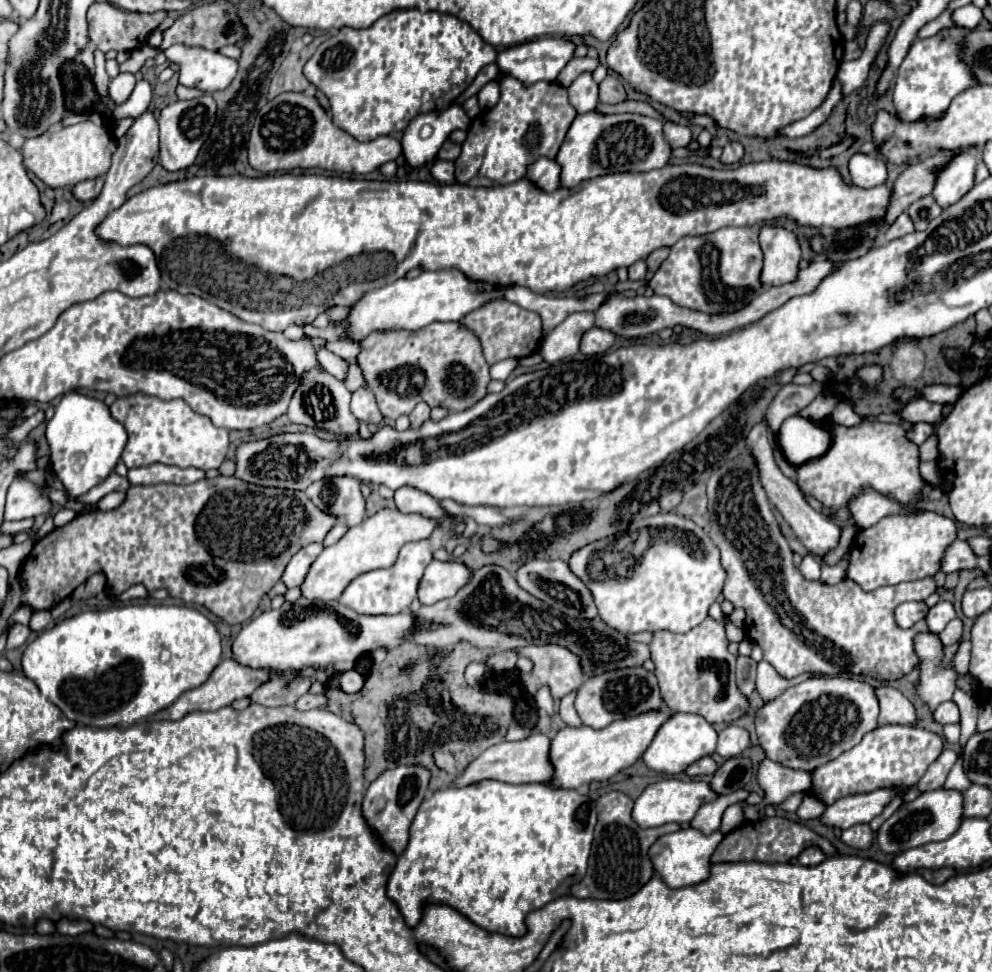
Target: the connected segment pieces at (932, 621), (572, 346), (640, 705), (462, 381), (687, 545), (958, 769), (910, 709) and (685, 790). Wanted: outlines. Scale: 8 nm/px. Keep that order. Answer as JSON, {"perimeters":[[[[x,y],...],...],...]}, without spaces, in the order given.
{"perimeters":[[[[942,600],[942,602],[938,602],[936,606],[932,606],[930,612],[928,612],[928,616],[926,616],[928,630],[934,632],[934,634],[940,634],[952,618],[956,618],[954,606],[952,606],[948,600]]],[[[574,312],[560,322],[544,340],[540,356],[544,362],[554,364],[568,356],[578,354],[580,338],[594,326],[594,312]]],[[[634,666],[634,668],[602,672],[598,676],[588,676],[576,692],[574,706],[582,724],[592,728],[604,728],[614,720],[630,718],[648,710],[662,708],[662,698],[660,698],[660,688],[654,672],[648,672],[642,666]]],[[[434,322],[420,330],[370,332],[366,338],[356,340],[356,344],[360,346],[356,360],[364,374],[366,386],[374,392],[380,412],[390,420],[396,420],[402,414],[410,414],[418,402],[426,402],[432,408],[442,406],[450,412],[458,412],[474,406],[480,398],[488,394],[486,386],[490,382],[490,376],[488,364],[484,362],[480,350],[480,342],[476,342],[476,336],[470,330],[464,330],[458,322]]],[[[676,512],[642,518],[630,526],[630,532],[640,528],[654,530],[656,534],[638,564],[624,576],[590,574],[592,554],[608,546],[604,540],[592,542],[584,546],[584,550],[572,554],[568,566],[592,590],[602,622],[614,630],[622,634],[656,630],[688,632],[708,616],[710,604],[714,604],[722,592],[726,574],[720,566],[720,552],[700,526]]],[[[958,760],[956,764],[954,764],[954,768],[950,770],[950,774],[948,774],[948,778],[946,778],[946,782],[944,782],[944,790],[956,790],[956,792],[964,792],[964,790],[968,790],[968,786],[970,786],[970,782],[968,782],[968,776],[964,774],[964,768],[962,768],[962,760]]],[[[880,686],[876,690],[876,696],[880,700],[880,716],[878,724],[914,724],[916,710],[912,702],[896,688]]],[[[660,780],[650,784],[636,800],[634,800],[634,808],[632,808],[632,818],[640,828],[654,828],[654,826],[662,826],[668,822],[690,822],[696,814],[696,810],[706,804],[716,800],[718,794],[712,794],[712,790],[708,790],[708,782],[702,780]]]]}

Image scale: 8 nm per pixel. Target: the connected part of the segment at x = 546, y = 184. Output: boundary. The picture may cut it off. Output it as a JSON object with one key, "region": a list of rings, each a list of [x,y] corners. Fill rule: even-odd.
{"region":[[[538,158],[526,168],[526,178],[544,192],[554,192],[560,188],[560,166],[554,160]]]}

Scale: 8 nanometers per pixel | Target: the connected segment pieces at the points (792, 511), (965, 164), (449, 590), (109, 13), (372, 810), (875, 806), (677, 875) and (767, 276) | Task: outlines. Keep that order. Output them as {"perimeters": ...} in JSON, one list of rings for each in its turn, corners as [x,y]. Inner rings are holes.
{"perimeters":[[[[756,424],[750,434],[746,436],[746,450],[750,452],[750,456],[754,458],[756,466],[758,466],[758,474],[760,474],[760,484],[762,488],[766,490],[766,496],[768,500],[776,506],[776,510],[782,514],[782,518],[790,524],[790,528],[794,530],[796,538],[808,548],[810,554],[818,556],[820,560],[838,546],[838,540],[840,540],[840,526],[836,526],[834,522],[830,522],[826,516],[818,514],[814,508],[810,508],[804,500],[804,494],[800,494],[798,486],[786,478],[778,464],[774,462],[774,454],[772,454],[772,446],[768,442],[768,434],[766,434],[766,426],[764,424]]],[[[970,150],[956,152],[944,168],[938,170],[936,182],[932,188],[934,200],[946,208],[952,202],[958,202],[974,186],[976,154]]],[[[432,560],[418,584],[418,600],[422,604],[436,604],[438,600],[452,598],[472,572],[460,562],[440,562]]],[[[94,2],[88,10],[88,26],[90,26],[90,40],[92,44],[102,52],[132,52],[134,48],[140,48],[146,44],[148,34],[166,18],[166,12],[154,12],[154,14],[138,14],[138,12],[126,12],[120,10],[108,2]]],[[[418,764],[412,766],[396,766],[378,774],[378,778],[368,786],[364,796],[364,818],[366,822],[380,834],[380,840],[394,852],[402,854],[408,844],[408,826],[412,824],[412,814],[416,814],[424,794],[428,790],[430,770]]],[[[886,788],[886,790],[870,792],[870,794],[840,798],[838,802],[826,806],[824,814],[820,816],[820,822],[824,826],[840,828],[840,830],[846,830],[860,822],[870,822],[874,816],[878,816],[884,810],[884,806],[892,802],[896,794],[898,794],[896,790]]],[[[686,828],[686,830],[678,830],[678,832],[672,832],[672,834],[660,836],[648,850],[654,872],[670,888],[692,886],[696,882],[702,882],[704,878],[708,878],[708,870],[710,870],[708,858],[712,856],[712,850],[716,850],[716,842],[720,842],[720,838],[724,838],[722,832],[702,834],[694,828]]],[[[764,224],[760,228],[760,248],[764,254],[760,284],[764,288],[782,286],[798,278],[800,246],[790,230]]]]}

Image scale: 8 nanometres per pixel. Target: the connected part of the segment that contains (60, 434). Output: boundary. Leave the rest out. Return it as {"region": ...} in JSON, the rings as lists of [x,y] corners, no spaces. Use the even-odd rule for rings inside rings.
{"region":[[[70,392],[62,396],[54,418],[46,424],[46,440],[52,450],[52,470],[64,482],[68,494],[80,496],[100,484],[114,470],[128,436],[124,426],[112,418],[110,408],[102,400]]]}

